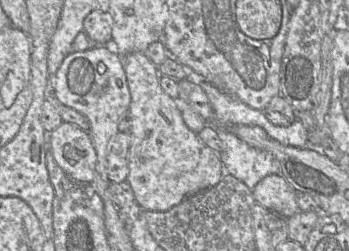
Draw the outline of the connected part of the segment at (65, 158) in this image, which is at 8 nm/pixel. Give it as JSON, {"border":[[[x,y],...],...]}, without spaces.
{"border":[[[62,122],[48,135],[53,157],[62,170],[77,182],[91,183],[97,154],[89,133],[75,124]]]}

